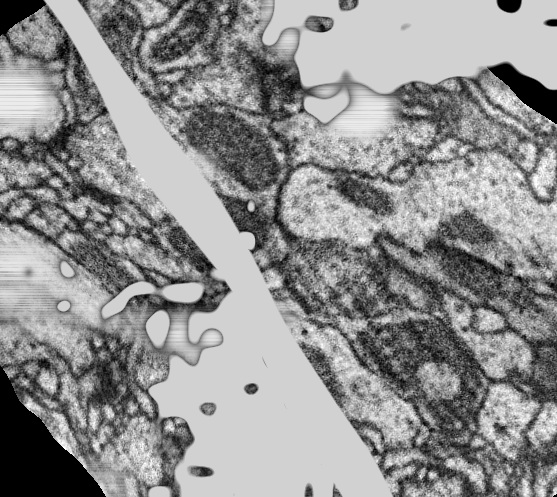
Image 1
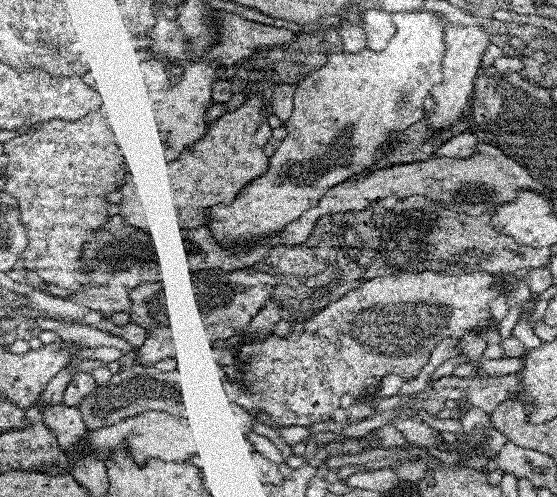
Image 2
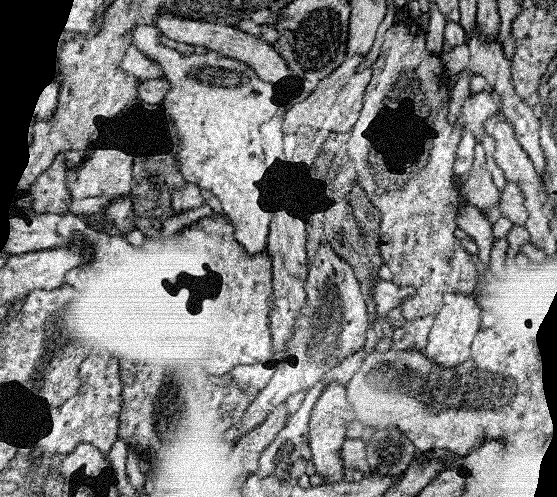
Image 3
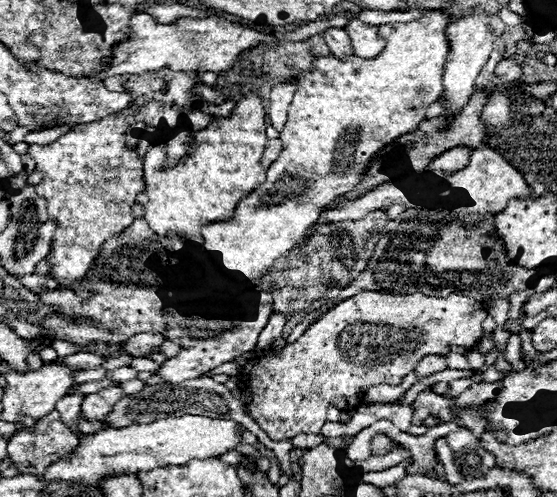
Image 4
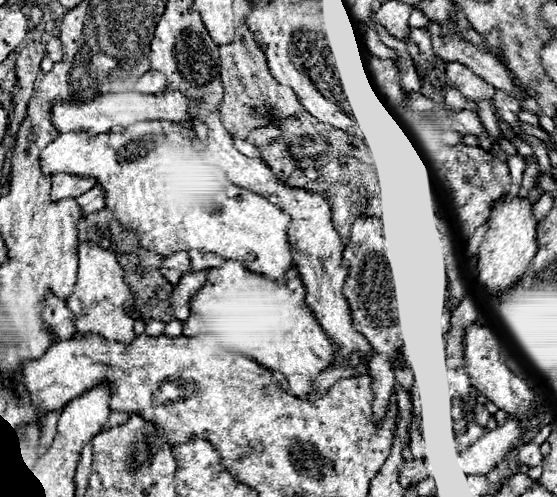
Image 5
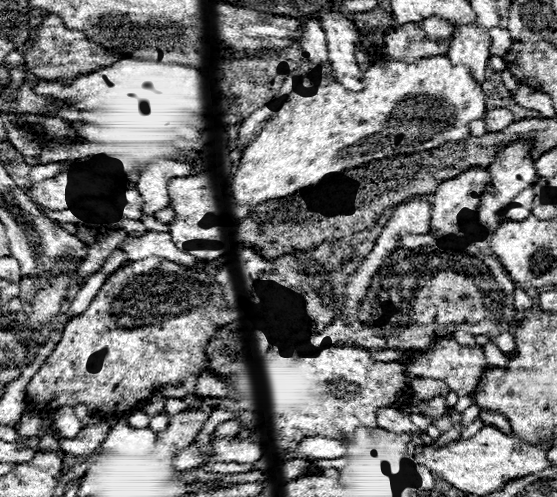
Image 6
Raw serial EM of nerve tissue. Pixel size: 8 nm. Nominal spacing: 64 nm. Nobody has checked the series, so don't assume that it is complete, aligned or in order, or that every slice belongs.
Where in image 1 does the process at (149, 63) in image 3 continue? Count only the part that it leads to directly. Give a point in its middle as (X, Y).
(542, 181)

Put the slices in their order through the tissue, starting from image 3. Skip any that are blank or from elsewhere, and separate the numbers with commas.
3, 5, 2, 4, 1, 6

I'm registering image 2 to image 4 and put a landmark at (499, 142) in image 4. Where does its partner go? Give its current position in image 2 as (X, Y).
(500, 134)

